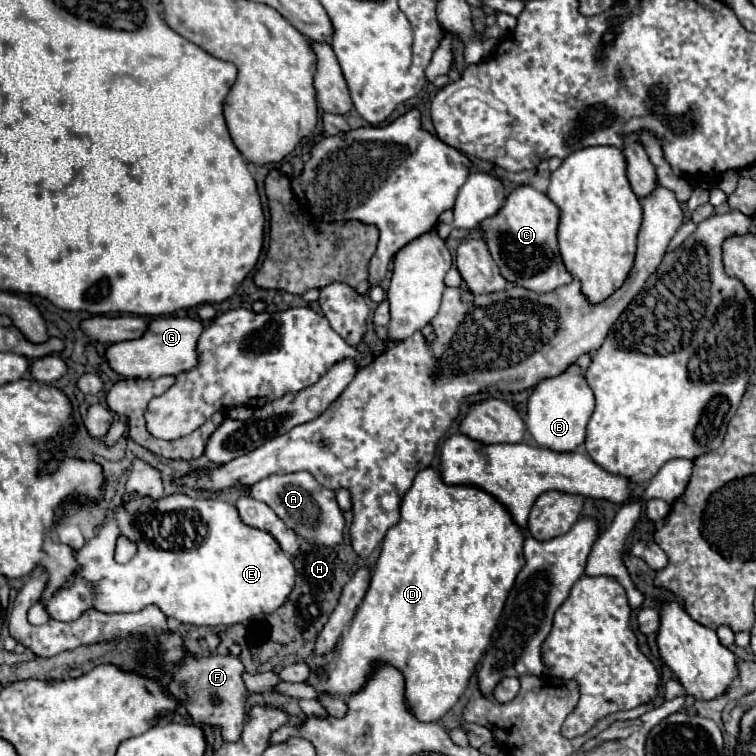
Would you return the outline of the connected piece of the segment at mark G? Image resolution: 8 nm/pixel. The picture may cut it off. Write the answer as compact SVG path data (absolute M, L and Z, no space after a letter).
M157 317L149 321L149 331L141 339L129 339L125 343L113 343L105 349L109 367L123 377L157 379L161 375L177 375L197 365L195 343L203 331L203 325L191 317Z

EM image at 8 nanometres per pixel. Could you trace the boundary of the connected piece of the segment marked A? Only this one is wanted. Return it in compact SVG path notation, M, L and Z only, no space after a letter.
M307 471L287 473L287 475L269 475L259 483L255 483L249 495L257 501L267 503L285 521L287 527L291 527L303 539L309 539L309 543L335 547L343 539L345 521L335 501L335 493L331 489L321 487L317 479Z

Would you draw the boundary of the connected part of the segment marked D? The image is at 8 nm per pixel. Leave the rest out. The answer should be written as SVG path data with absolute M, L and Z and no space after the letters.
M427 467L423 471L417 473L415 477L415 483L413 487L405 493L403 497L403 503L401 503L401 519L395 527L391 527L383 539L383 545L381 545L381 553L379 553L379 559L373 567L373 573L371 573L371 581L369 581L369 587L367 587L367 593L361 601L361 607L357 609L349 629L345 631L343 635L343 645L341 645L341 651L339 651L339 661L335 665L335 669L327 675L327 679L323 683L317 683L317 685L305 685L305 683L279 683L277 691L283 693L283 695L291 695L291 697L297 697L297 699L315 699L319 693L341 693L341 695L351 695L355 691L359 691L373 665L383 661L383 663L391 663L395 665L397 669L403 671L405 675L405 697L407 697L407 705L411 709L411 713L421 719L421 721L437 721L441 719L455 703L457 699L463 695L467 683L469 683L469 677L473 675L483 651L487 649L489 645L489 639L491 639L491 633L497 625L497 619L503 611L503 605L505 605L505 599L515 583L515 577L517 573L521 571L521 567L525 565L525 557L523 557L523 531L521 527L513 521L511 513L507 511L507 507L503 503L499 503L497 499L493 499L493 495L489 495L487 491L481 491L479 487L475 485L447 485L443 479L441 479L441 473L439 469L433 469L433 467Z

